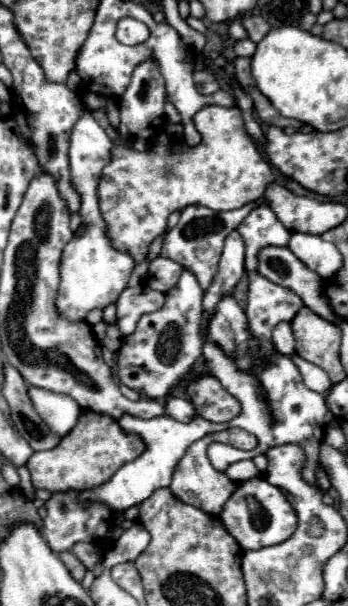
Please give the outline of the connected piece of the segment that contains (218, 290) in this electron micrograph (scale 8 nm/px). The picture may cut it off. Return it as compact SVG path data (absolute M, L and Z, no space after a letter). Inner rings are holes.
M234 229L228 237L226 237L226 245L222 249L222 257L220 257L220 265L218 265L218 275L214 277L214 283L210 285L210 289L204 295L204 327L206 321L210 319L216 303L220 301L220 297L228 295L234 285L240 281L240 277L244 275L244 239L242 235Z

